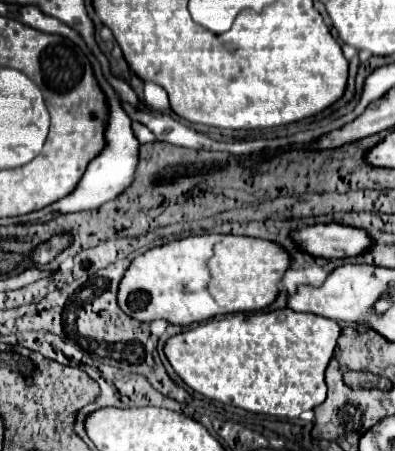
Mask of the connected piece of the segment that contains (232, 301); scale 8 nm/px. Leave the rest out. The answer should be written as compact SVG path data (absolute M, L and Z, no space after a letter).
M232 234L192 235L181 241L149 249L147 253L135 257L119 285L119 305L129 317L135 317L137 321L149 323L155 319L167 319L175 325L201 323L215 315L239 311L261 311L277 299L279 283L283 281L283 275L289 267L289 251L275 241Z

